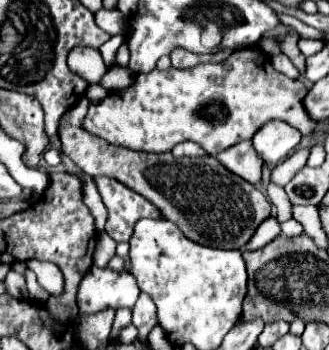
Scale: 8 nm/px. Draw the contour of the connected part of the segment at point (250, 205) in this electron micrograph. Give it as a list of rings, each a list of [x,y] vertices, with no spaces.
[[[84,95],[78,105],[66,113],[68,117],[58,131],[62,153],[90,177],[106,175],[140,193],[162,211],[164,219],[176,223],[188,239],[218,249],[242,249],[252,239],[258,225],[270,217],[272,205],[266,195],[262,195],[248,181],[224,169],[212,155],[174,157],[172,153],[156,155],[110,145],[82,129],[82,117],[86,109],[88,97]]]

